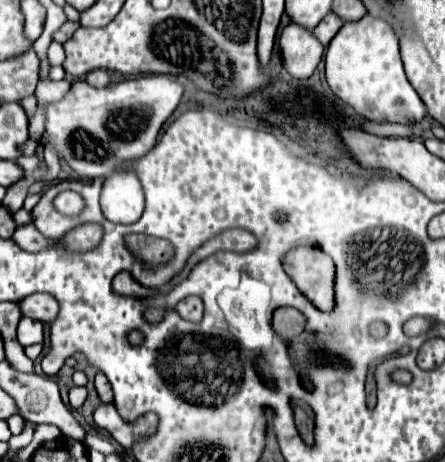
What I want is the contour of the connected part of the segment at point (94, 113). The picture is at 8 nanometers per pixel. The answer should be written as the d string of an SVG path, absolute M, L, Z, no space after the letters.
M146 75L140 79L130 79L124 83L112 83L108 87L92 87L86 81L74 81L68 95L48 105L46 109L46 133L54 143L58 157L66 161L74 175L80 177L102 177L104 184L100 195L102 213L114 223L134 223L144 211L144 191L134 171L122 169L122 163L132 163L156 145L156 137L164 121L174 113L184 87L172 75Z

